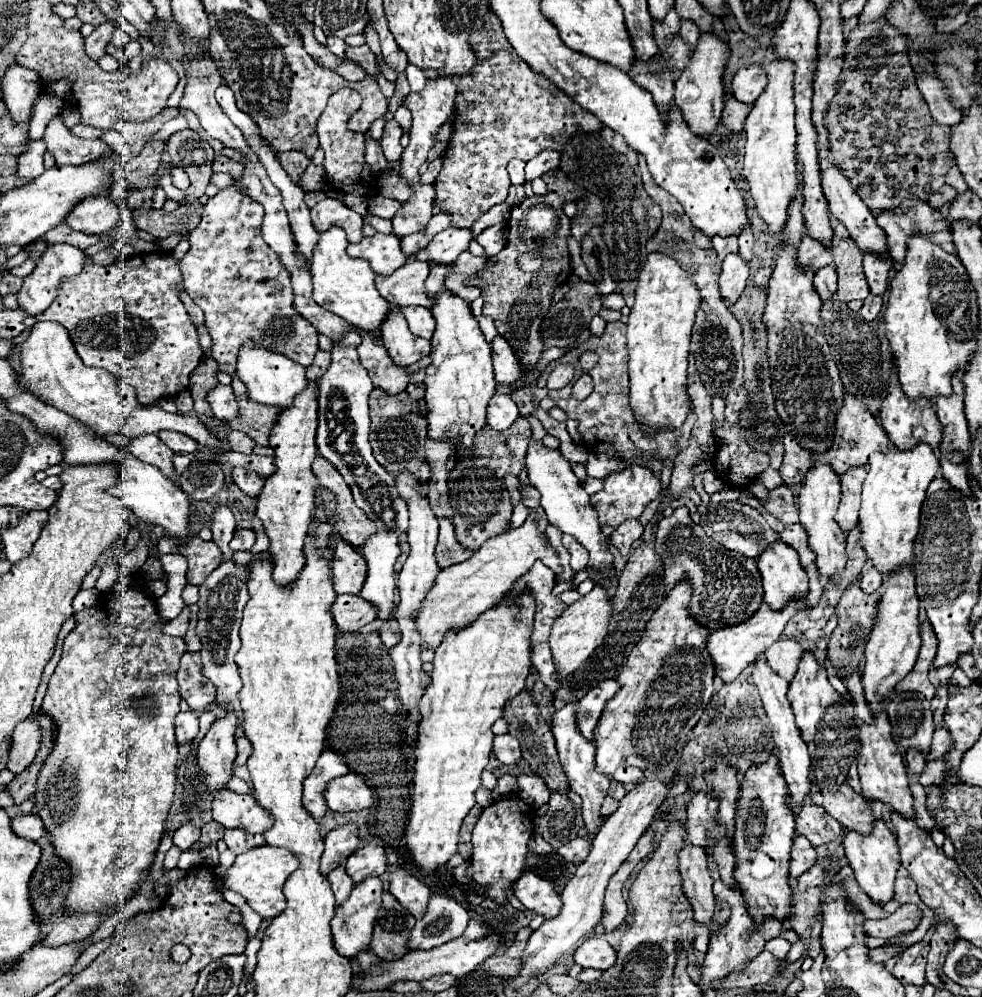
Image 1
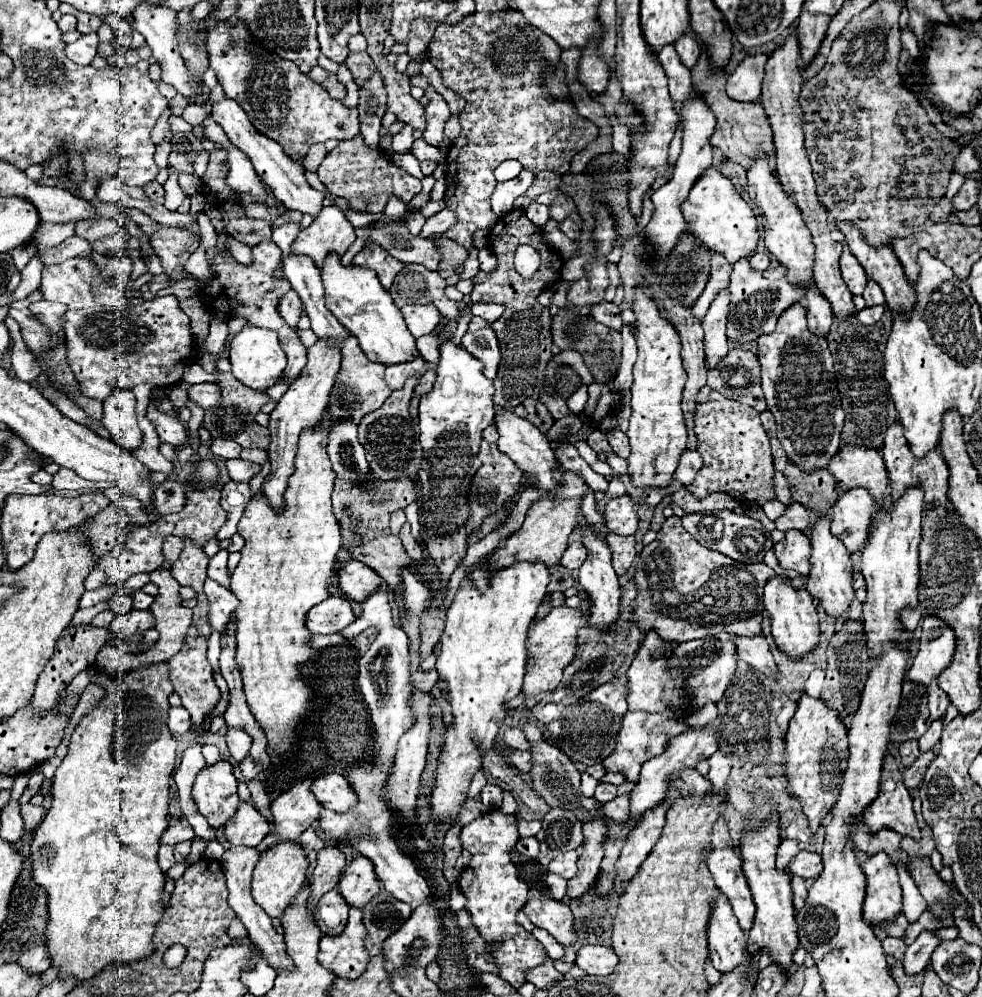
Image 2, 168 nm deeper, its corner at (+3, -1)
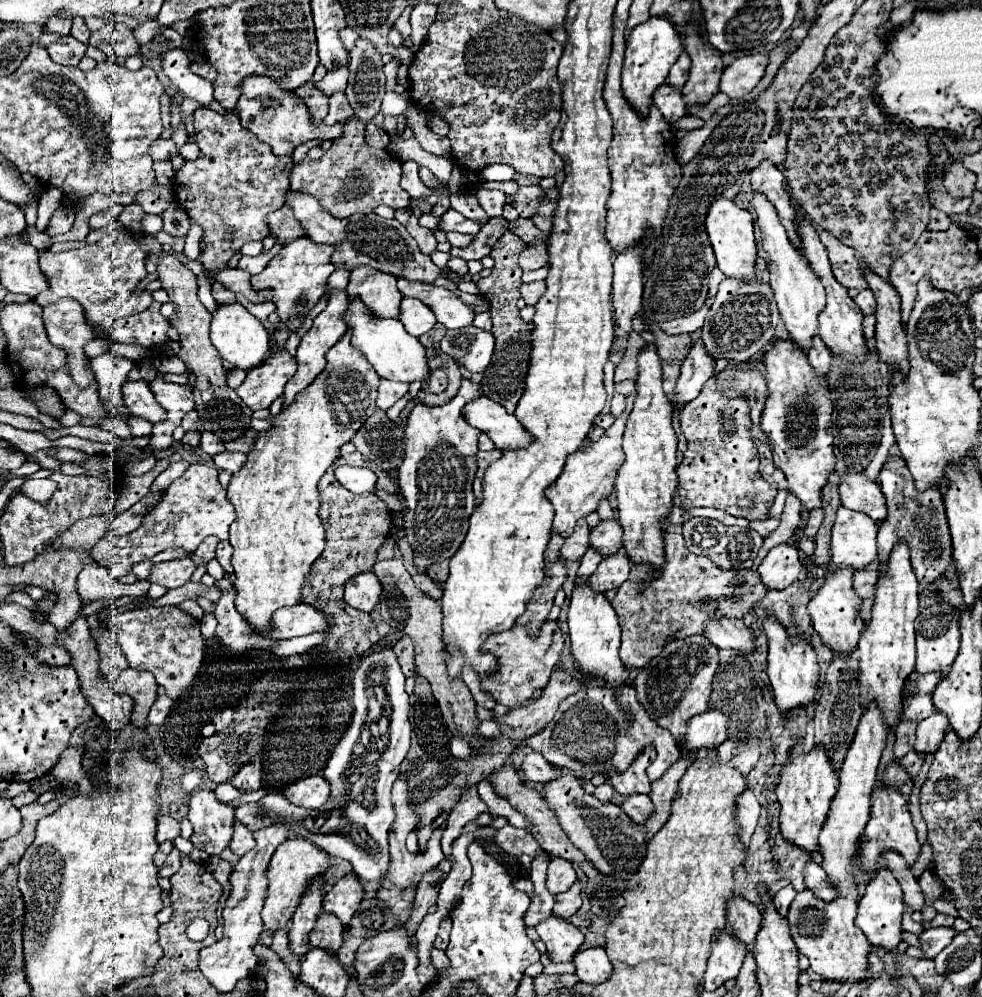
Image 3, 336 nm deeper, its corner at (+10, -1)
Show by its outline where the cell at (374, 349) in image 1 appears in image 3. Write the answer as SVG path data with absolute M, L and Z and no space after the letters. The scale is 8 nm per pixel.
M350 329L326 353L326 369L314 379L308 389L300 391L296 399L278 415L270 415L270 431L258 433L254 447L248 451L244 467L232 475L228 483L228 501L236 509L236 519L230 525L230 545L234 547L232 565L236 575L236 609L248 619L254 631L268 627L272 613L286 605L300 603L300 589L310 573L312 563L324 551L324 527L318 517L320 499L316 483L338 457L340 447L350 443L356 431L376 409L376 395L380 377L366 361L366 357L352 347Z

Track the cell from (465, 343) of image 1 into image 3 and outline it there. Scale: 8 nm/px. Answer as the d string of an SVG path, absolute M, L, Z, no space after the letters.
M462 379L462 387L458 395L442 405L442 407L426 407L416 405L408 417L408 425L404 431L404 457L398 467L398 489L404 499L404 531L406 539L414 551L414 567L418 573L426 573L430 565L440 563L444 559L450 559L456 549L462 545L466 531L468 531L468 517L476 509L476 499L472 493L472 481L476 477L476 453L478 453L478 429L472 429L468 421L462 417L462 409L468 401L480 397L480 385Z

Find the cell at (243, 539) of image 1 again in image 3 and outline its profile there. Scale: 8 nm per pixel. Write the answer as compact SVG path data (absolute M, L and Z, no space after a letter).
M220 541L218 547L216 547L216 559L218 559L218 563L222 565L222 569L226 573L232 573L234 571L232 569L232 563L230 563L230 557L232 557L232 545L228 541Z

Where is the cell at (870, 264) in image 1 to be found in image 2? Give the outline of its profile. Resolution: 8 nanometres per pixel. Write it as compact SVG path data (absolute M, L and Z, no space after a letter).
M869 279L869 285L867 285L867 289L863 291L863 299L865 299L865 303L871 307L871 305L885 305L885 295L883 295L883 291L881 291L881 287L873 281L873 279Z

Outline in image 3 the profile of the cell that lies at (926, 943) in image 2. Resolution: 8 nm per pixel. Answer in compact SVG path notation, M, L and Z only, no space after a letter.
M934 927L934 929L926 929L920 935L920 949L926 953L926 959L934 959L944 947L948 947L952 943L954 937L956 937L954 927Z

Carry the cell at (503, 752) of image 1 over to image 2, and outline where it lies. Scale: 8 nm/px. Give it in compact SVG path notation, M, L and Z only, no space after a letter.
M509 749L507 751L507 761L517 769L527 773L531 767L531 753L529 751L519 751L519 749Z

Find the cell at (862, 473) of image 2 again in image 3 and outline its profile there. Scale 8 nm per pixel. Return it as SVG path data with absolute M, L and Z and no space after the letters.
M846 473L840 477L842 505L866 513L876 525L886 519L886 499L876 481L868 481L864 473Z

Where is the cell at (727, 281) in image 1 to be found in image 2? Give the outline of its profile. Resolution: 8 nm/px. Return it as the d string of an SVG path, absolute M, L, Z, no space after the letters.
M721 289L707 315L703 317L703 329L705 329L705 359L709 367L715 367L729 351L727 341L727 315L731 309L731 293L729 289Z

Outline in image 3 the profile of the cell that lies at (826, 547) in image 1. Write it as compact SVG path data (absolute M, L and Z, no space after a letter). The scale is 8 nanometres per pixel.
M832 567L824 577L824 587L810 599L808 613L812 617L812 625L820 635L822 643L828 645L834 653L852 653L858 647L860 633L866 629L860 619L860 603L862 599L854 593L852 587L852 569L836 569Z

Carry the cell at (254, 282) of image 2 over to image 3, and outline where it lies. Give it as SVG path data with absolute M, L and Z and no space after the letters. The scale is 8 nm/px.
M288 351L272 355L262 365L254 367L244 383L236 389L238 397L252 409L268 409L272 401L282 395L284 385L296 373L296 359L288 355Z

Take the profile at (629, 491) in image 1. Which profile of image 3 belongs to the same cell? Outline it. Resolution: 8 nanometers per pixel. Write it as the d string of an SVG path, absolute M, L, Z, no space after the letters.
M600 521L600 525L590 533L590 547L600 551L604 557L618 553L622 545L620 545L620 527L616 525L616 521Z

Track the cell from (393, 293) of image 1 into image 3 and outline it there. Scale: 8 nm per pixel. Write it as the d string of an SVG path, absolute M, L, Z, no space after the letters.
M398 279L400 293L404 297L416 297L422 303L426 303L438 323L442 323L446 329L460 329L472 325L476 313L470 305L466 305L454 291L448 287L438 287L438 285L420 285L420 283L408 283L404 279Z

